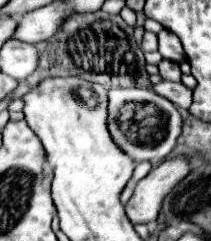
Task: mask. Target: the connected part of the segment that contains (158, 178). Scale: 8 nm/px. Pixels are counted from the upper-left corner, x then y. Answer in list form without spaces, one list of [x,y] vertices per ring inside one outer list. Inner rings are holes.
[[[178,156],[172,160],[164,160],[162,164],[154,166],[146,178],[142,178],[132,198],[126,204],[126,216],[132,224],[154,224],[158,218],[158,204],[162,202],[164,194],[180,182],[180,178],[188,176],[188,158]]]

